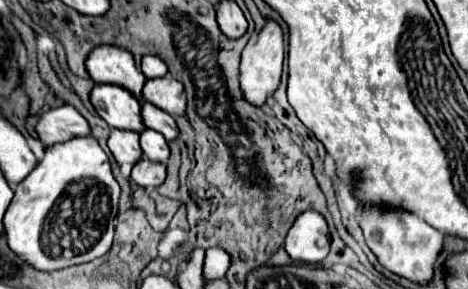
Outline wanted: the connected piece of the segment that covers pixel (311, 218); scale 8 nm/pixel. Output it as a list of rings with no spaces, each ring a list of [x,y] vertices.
[[[316,211],[300,213],[286,235],[284,247],[296,261],[320,263],[330,251],[330,233],[326,219]]]

